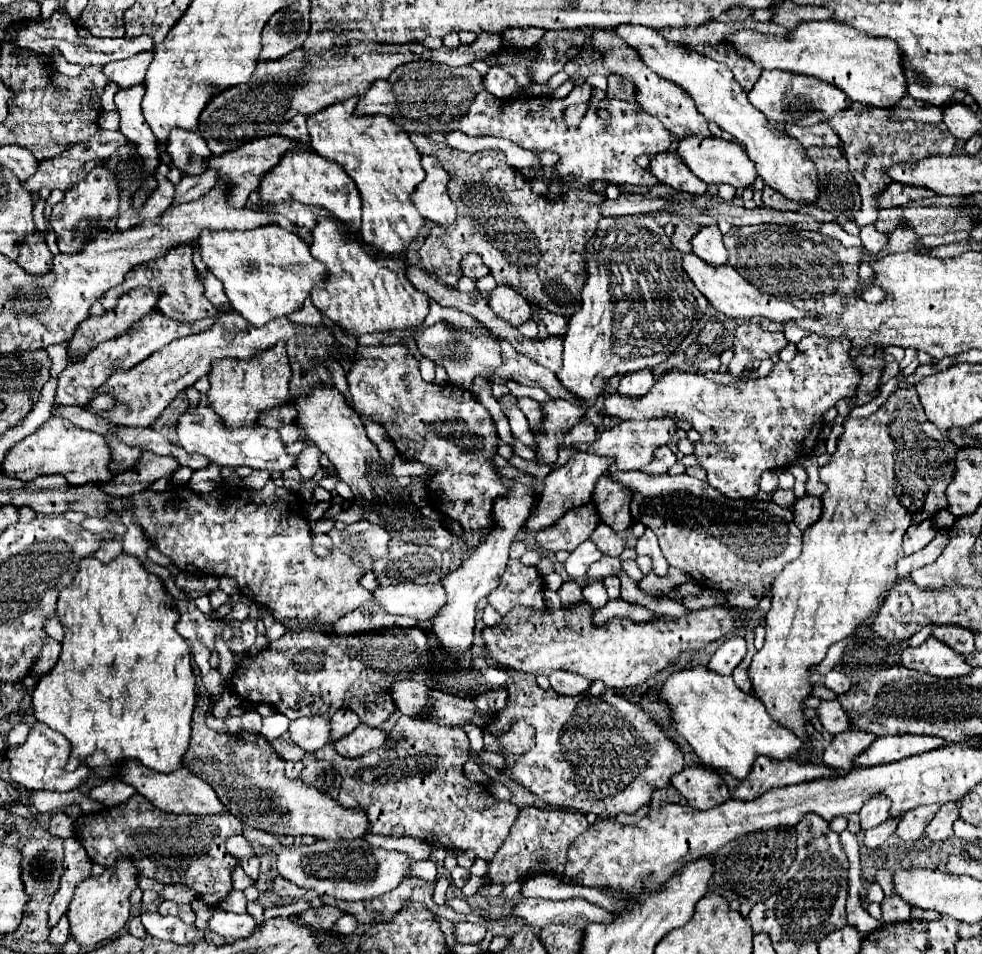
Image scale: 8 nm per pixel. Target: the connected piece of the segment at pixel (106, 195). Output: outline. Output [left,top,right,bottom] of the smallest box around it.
[50,162,120,252]

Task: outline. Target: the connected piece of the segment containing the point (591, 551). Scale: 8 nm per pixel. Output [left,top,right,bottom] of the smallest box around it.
[564,540,602,580]

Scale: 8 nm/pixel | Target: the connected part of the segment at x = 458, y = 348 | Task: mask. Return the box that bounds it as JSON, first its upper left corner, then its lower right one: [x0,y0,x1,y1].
[416,322,500,388]

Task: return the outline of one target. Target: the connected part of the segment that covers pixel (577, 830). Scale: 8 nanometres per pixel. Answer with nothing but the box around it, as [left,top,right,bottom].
[484,806,590,884]

